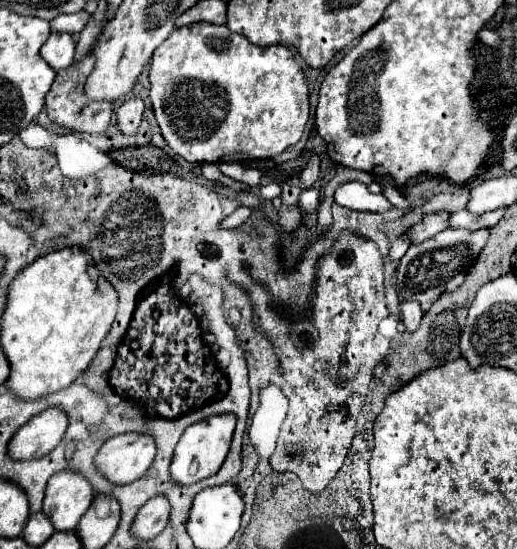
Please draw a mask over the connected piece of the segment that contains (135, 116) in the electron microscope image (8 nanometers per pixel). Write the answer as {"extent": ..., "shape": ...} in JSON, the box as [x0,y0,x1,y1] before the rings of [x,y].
{"extent":[115,94,145,136],"shape":[[[137,94],[137,96],[131,96],[129,100],[125,100],[117,110],[115,110],[115,116],[117,116],[117,130],[125,136],[133,136],[137,134],[139,130],[139,124],[141,124],[141,118],[143,118],[143,110],[145,110],[145,104],[143,104],[143,98]]]}

